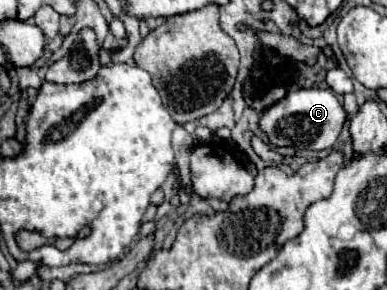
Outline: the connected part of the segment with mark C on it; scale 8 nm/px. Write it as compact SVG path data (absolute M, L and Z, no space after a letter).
M299 89L287 93L279 103L273 107L265 109L261 113L261 129L267 133L269 141L277 147L299 147L299 149L311 149L311 151L321 151L333 147L337 141L343 123L347 121L347 111L335 97L331 89Z

